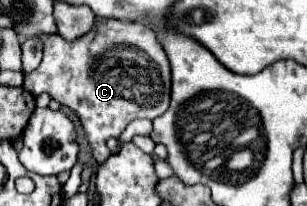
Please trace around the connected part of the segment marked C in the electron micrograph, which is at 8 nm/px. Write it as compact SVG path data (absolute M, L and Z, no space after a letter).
M96 18L94 30L86 34L86 38L66 42L58 38L58 34L50 34L42 38L42 42L44 42L42 64L38 66L38 70L26 74L24 88L32 92L34 96L48 92L56 102L72 108L78 114L98 164L102 164L110 156L110 150L106 148L108 138L118 138L126 130L126 126L136 118L154 120L168 110L170 106L170 62L152 28L140 22L130 22L130 20Z

